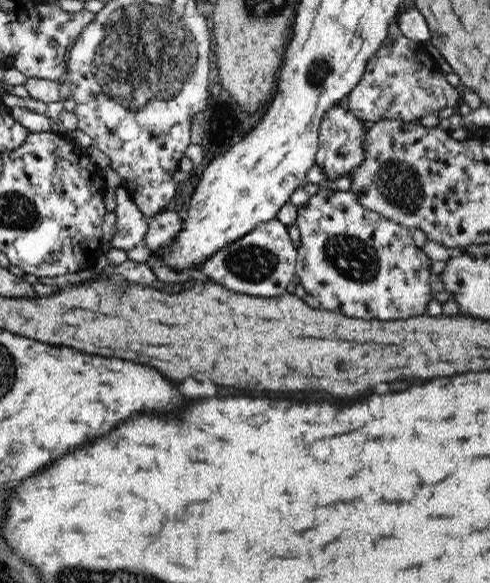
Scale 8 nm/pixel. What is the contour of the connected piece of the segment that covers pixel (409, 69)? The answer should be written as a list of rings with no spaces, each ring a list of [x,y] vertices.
[[[395,16],[390,21],[383,45],[368,59],[363,77],[347,94],[347,107],[366,125],[385,119],[413,122],[419,121],[427,113],[445,108],[458,109],[462,97],[461,89],[449,84],[424,43],[403,36]]]

